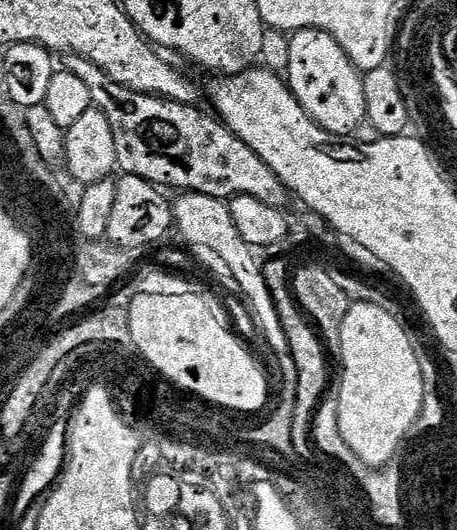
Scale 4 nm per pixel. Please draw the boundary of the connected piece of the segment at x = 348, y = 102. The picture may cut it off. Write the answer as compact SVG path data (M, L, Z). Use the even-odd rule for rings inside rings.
M296 30L290 35L291 43L289 44L289 68L285 75L285 81L291 87L295 94L295 99L301 104L301 108L305 108L305 112L313 119L314 122L321 128L325 128L331 134L340 136L351 136L351 133L358 128L359 125L364 125L367 109L365 108L365 88L363 87L363 74L359 67L351 62L349 55L341 48L341 44L337 44L337 40L332 34L326 34L323 30Z

